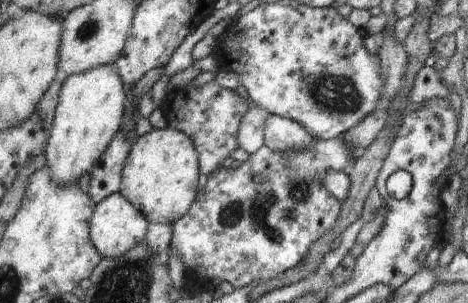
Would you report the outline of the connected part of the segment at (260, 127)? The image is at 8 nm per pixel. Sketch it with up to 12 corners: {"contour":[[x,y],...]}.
{"contour":[[250,105],[238,128],[238,148],[252,155],[265,145],[271,113]]}

